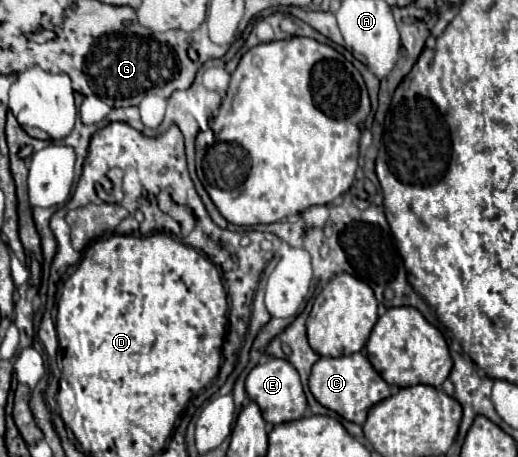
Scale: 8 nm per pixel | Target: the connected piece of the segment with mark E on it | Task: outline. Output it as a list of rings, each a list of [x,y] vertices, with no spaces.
[[[270,357],[258,363],[246,377],[246,393],[260,407],[266,423],[278,425],[278,423],[298,421],[306,413],[306,395],[304,395],[298,371],[294,371],[294,367],[290,367],[290,363],[286,363],[284,359]]]

